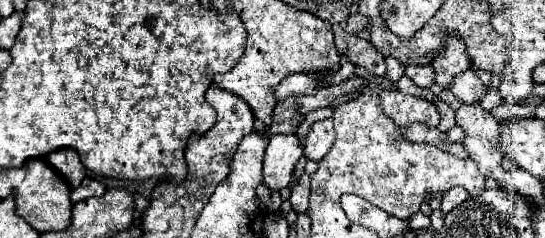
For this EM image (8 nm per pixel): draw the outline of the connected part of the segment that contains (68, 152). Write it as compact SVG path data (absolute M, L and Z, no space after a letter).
M59 149L51 155L47 155L45 161L51 167L55 167L55 171L59 171L59 175L63 175L63 179L67 179L71 189L75 189L85 177L85 167L81 165L79 155L73 149Z

